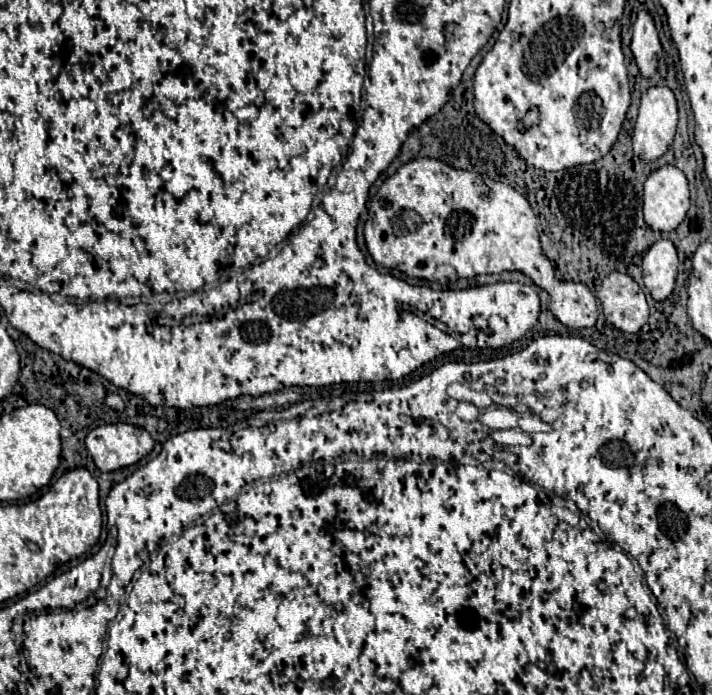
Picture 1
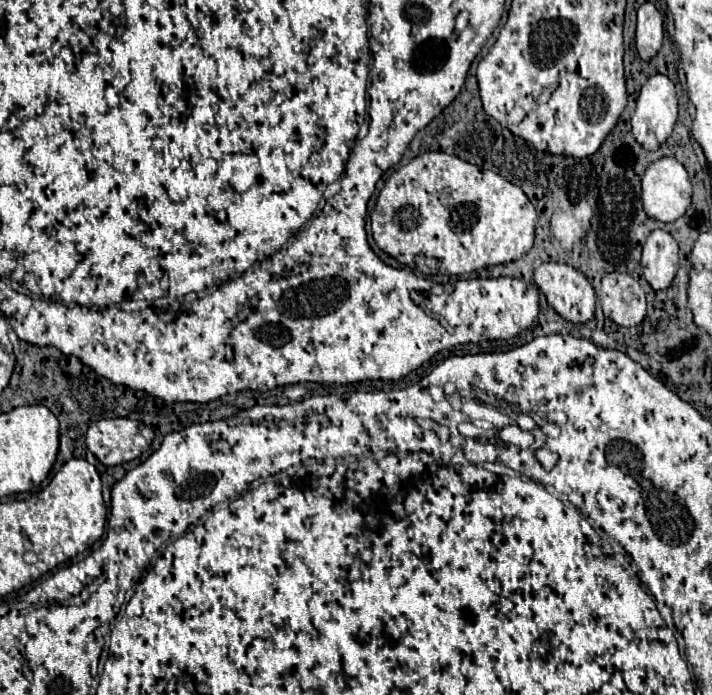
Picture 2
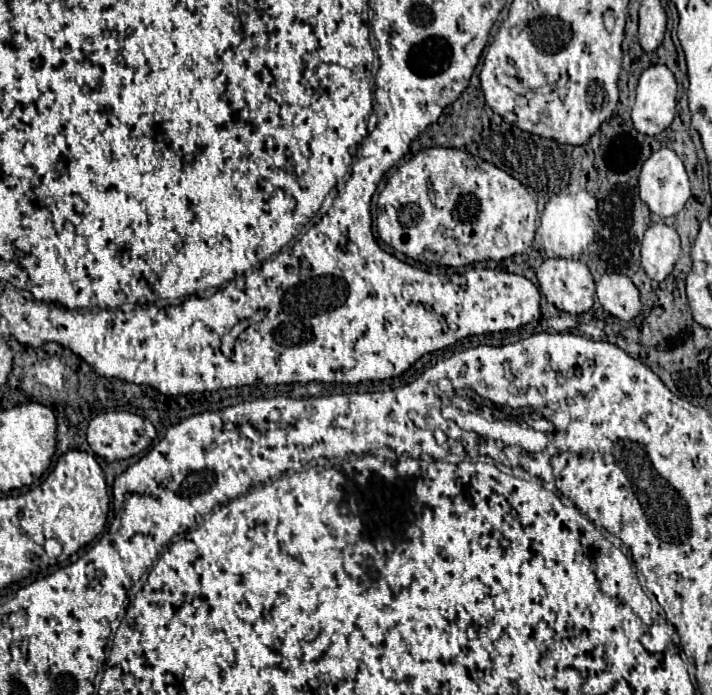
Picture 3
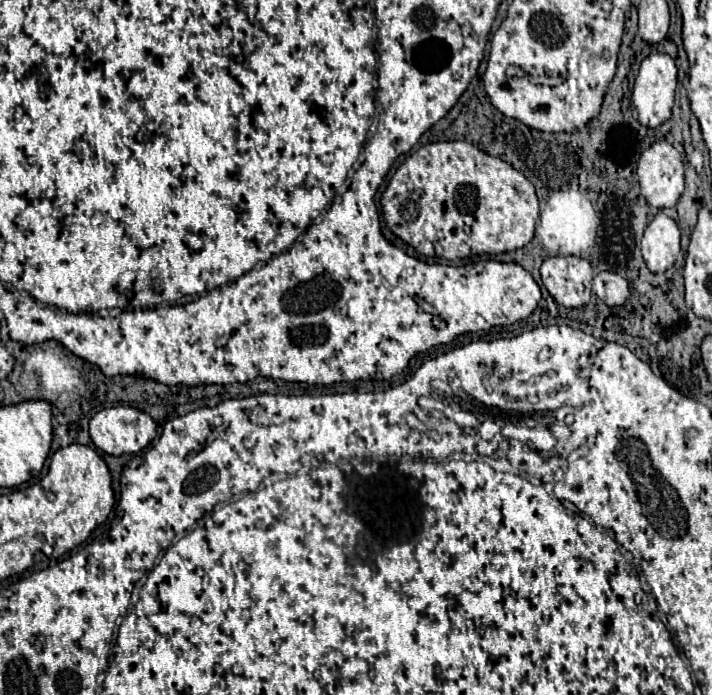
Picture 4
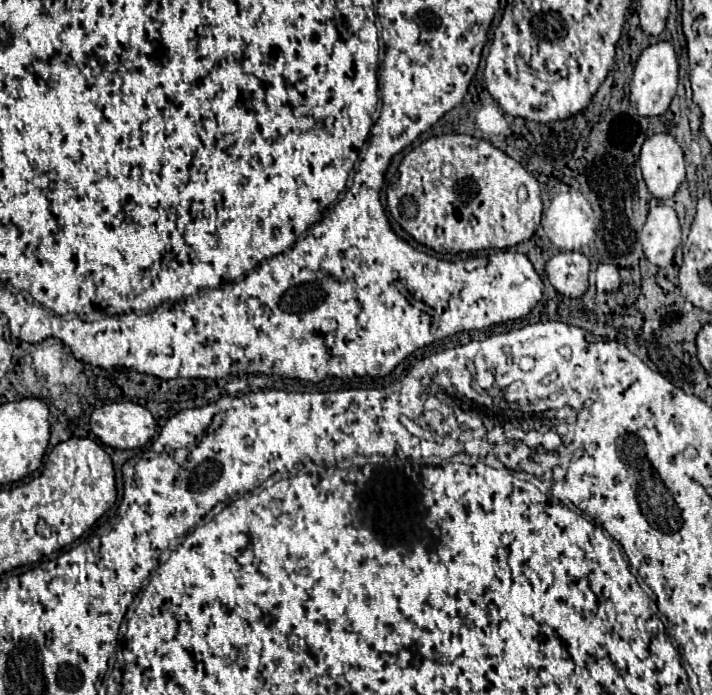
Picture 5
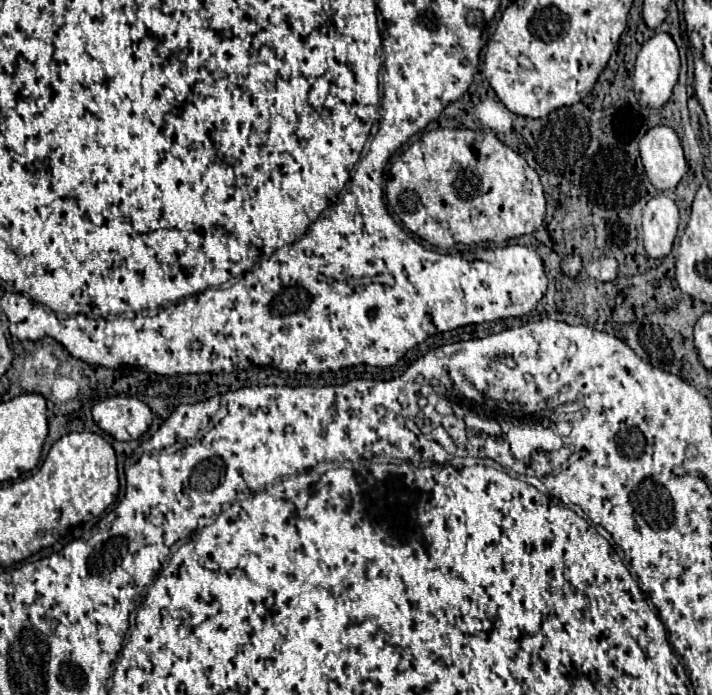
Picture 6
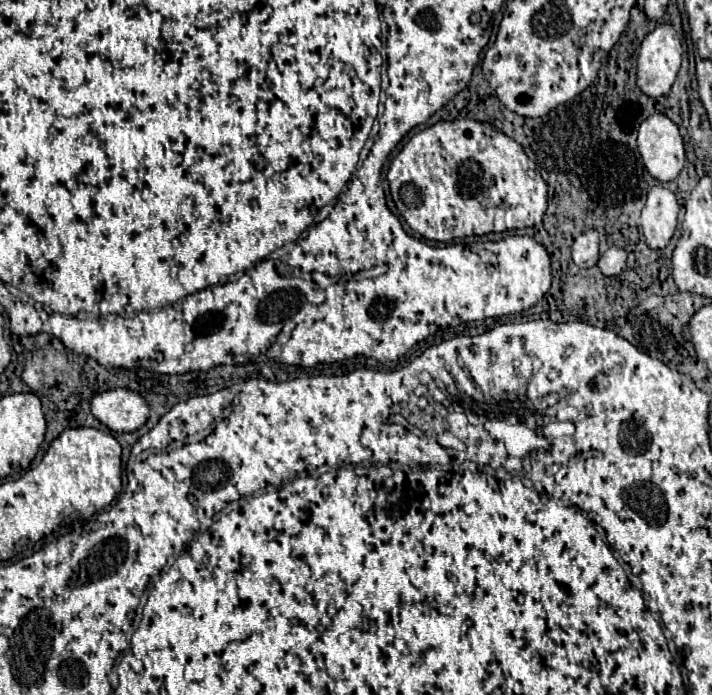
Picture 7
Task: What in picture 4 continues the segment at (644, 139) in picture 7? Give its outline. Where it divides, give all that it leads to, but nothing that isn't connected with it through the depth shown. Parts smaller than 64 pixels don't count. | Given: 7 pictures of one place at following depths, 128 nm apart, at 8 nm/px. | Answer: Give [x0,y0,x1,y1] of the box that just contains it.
[638,140,684,208]

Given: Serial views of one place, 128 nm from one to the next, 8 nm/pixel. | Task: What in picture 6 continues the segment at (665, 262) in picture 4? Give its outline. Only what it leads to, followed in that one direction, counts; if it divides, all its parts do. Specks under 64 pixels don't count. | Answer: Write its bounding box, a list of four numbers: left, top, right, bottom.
[642,192,678,258]

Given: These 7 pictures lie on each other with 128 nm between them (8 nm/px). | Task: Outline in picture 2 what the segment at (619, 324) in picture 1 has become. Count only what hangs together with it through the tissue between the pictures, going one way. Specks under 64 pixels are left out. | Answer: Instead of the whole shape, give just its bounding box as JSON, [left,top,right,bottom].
[370,152,646,326]

